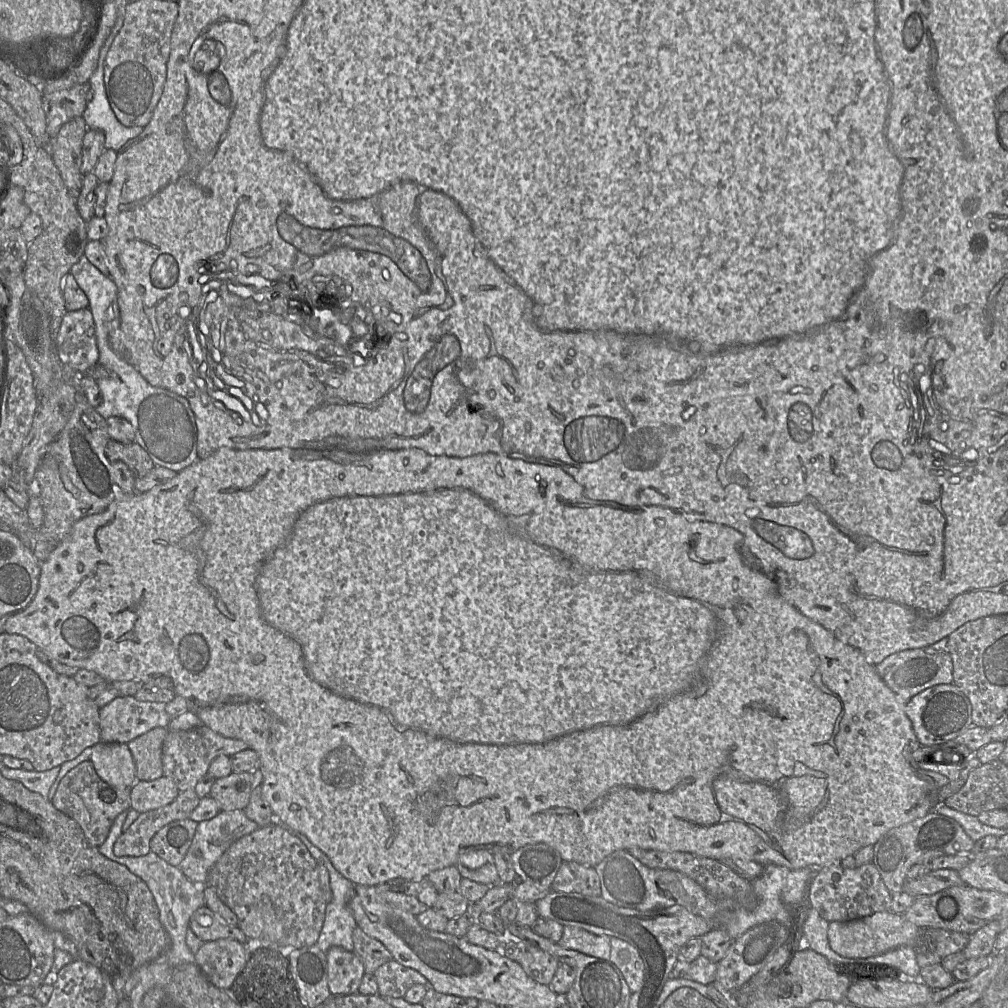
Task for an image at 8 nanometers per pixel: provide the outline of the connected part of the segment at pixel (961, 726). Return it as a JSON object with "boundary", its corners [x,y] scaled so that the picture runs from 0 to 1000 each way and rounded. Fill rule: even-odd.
{"boundary":[[[945,678],[928,680],[911,688],[899,697],[898,707],[914,740],[935,738],[966,720],[962,695]]]}

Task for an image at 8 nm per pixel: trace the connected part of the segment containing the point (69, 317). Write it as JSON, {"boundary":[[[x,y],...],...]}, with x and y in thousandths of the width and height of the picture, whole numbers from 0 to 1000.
{"boundary":[[[88,306],[66,309],[56,332],[56,343],[64,363],[84,371],[96,363],[98,347]]]}

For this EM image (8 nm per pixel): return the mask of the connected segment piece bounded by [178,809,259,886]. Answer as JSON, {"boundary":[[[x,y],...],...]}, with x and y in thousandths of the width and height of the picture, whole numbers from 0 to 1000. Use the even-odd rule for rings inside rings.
{"boundary":[[[240,803],[231,805],[218,805],[210,813],[196,816],[190,836],[182,854],[177,859],[178,862],[191,876],[197,879],[204,878],[207,864],[220,849],[220,847],[233,834],[250,826],[256,821],[257,818],[248,813]]]}

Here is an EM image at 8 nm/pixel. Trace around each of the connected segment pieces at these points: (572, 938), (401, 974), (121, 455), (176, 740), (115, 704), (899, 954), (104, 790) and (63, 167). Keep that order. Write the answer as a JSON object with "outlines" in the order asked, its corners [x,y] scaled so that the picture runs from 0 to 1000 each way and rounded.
{"outlines":[[[[561,919],[554,937],[561,941],[605,953],[606,937],[603,929],[594,929],[579,922]]],[[[391,951],[379,956],[370,965],[375,987],[379,989],[400,990],[411,976],[424,976],[424,971],[415,963],[400,958]]],[[[109,436],[104,447],[110,457],[123,458],[134,475],[142,473],[154,462],[147,449],[135,438],[120,439]]],[[[202,719],[188,724],[167,725],[161,742],[162,767],[174,776],[179,786],[193,783],[196,775],[206,767],[207,760],[214,751],[229,751],[246,741],[242,735],[222,731]]],[[[117,690],[99,702],[99,735],[103,737],[127,737],[155,721],[166,722],[171,712],[161,696],[138,695],[133,690]]],[[[892,938],[864,951],[850,952],[850,956],[877,957],[881,962],[897,965],[913,972],[913,962],[907,941],[903,938]]],[[[84,754],[62,772],[51,796],[78,817],[90,838],[98,840],[105,833],[114,812],[129,803],[129,785],[128,781],[114,781],[102,775],[91,756]]],[[[82,115],[64,122],[55,137],[50,138],[49,150],[68,192],[76,198],[83,174],[80,172],[81,141],[86,130]]]]}

